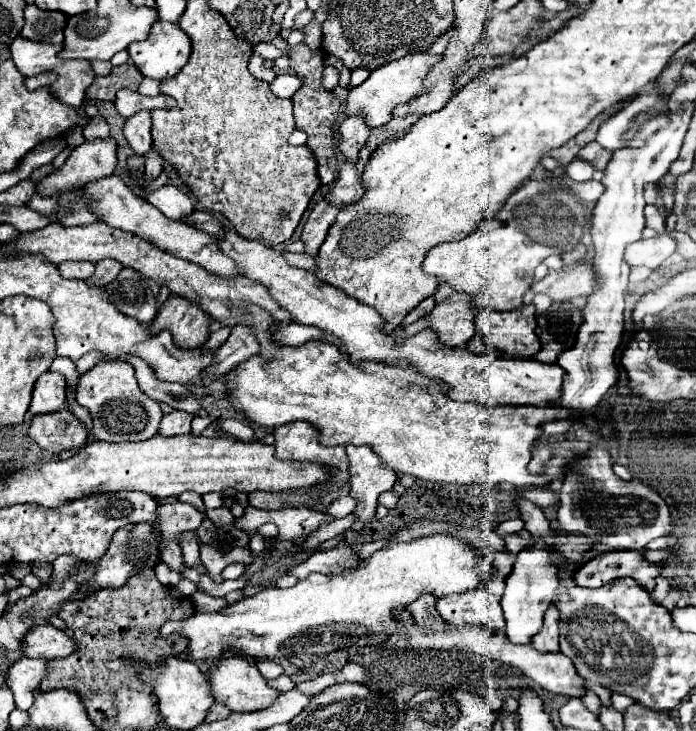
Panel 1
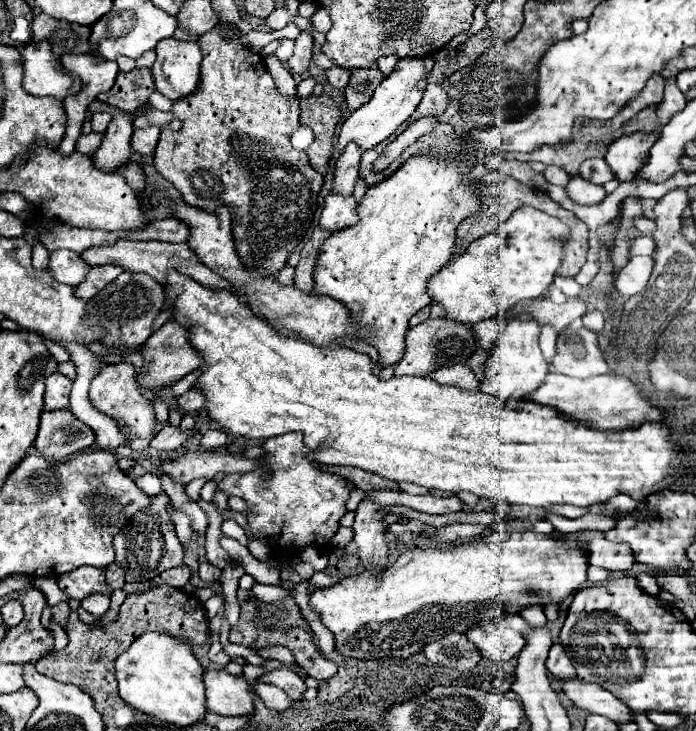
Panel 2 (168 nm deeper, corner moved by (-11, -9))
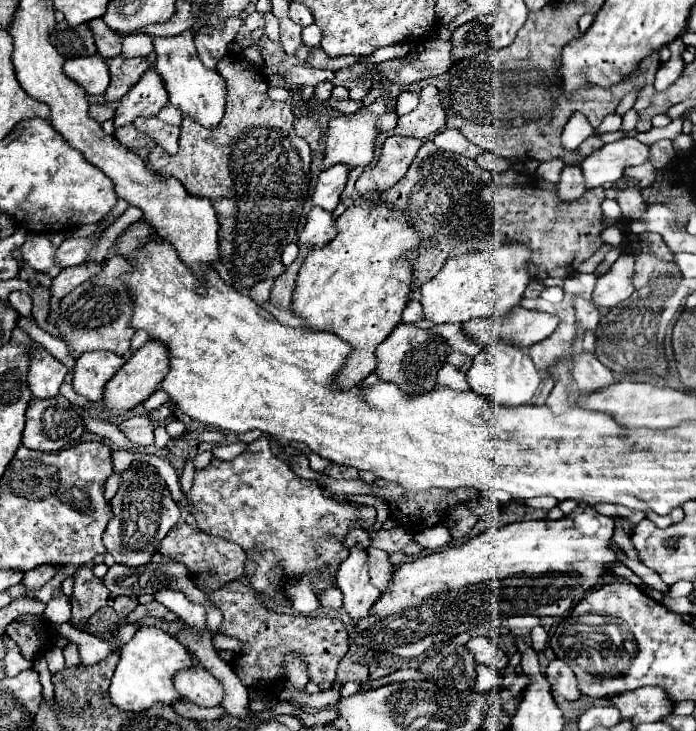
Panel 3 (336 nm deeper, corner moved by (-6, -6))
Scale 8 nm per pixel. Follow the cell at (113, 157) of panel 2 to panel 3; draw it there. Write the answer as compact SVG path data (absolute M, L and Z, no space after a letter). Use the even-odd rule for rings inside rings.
M149 68L143 74L143 80L139 80L139 84L135 84L135 88L131 88L131 92L123 96L123 100L119 100L119 106L113 118L115 128L133 122L139 116L157 116L157 112L167 102L169 102L169 96L163 88L161 76L153 68Z

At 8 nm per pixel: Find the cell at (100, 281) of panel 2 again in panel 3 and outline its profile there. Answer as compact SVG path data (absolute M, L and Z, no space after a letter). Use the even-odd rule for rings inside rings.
M95 262L71 266L71 268L63 268L63 272L59 272L59 276L55 276L55 280L51 282L49 292L51 292L51 296L63 298L63 296L67 296L73 288L77 288L77 286L83 284L85 280L93 278L99 270L101 270L101 264L95 264Z

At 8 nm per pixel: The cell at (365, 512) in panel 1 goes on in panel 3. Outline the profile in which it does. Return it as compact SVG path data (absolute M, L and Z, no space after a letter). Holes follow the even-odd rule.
M353 546L349 550L349 558L341 562L337 572L337 586L343 592L343 608L353 618L353 622L369 616L369 610L375 600L379 600L381 592L369 582L367 550L363 546Z

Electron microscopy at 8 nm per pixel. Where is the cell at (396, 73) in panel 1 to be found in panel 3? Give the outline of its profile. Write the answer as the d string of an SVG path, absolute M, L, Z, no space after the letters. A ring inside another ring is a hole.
M385 98L375 100L371 106L363 106L361 110L341 116L341 118L333 118L327 122L327 130L323 136L323 144L325 144L325 152L323 152L323 164L321 170L327 170L335 164L347 164L349 170L357 168L357 166L369 166L369 162L373 160L373 142L375 142L375 122L381 114L389 112Z

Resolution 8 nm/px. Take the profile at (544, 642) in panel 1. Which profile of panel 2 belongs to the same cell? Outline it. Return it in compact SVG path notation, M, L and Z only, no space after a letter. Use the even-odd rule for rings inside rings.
M554 643L552 649L550 649L550 657L546 661L546 667L548 671L552 673L552 677L556 679L570 679L576 675L576 669L572 665L572 659L566 655L564 651L564 645L562 643Z

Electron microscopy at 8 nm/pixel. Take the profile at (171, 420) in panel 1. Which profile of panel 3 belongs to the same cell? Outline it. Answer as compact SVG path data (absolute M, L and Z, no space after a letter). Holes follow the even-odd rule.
M133 416L119 422L119 430L135 444L141 444L141 446L153 444L153 424L145 416Z

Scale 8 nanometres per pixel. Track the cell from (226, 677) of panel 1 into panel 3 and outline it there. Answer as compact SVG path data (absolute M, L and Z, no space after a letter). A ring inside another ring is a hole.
M193 666L193 668L185 668L183 672L177 672L173 684L175 684L175 690L185 700L191 700L199 706L211 708L221 704L221 698L223 698L221 682L201 666Z

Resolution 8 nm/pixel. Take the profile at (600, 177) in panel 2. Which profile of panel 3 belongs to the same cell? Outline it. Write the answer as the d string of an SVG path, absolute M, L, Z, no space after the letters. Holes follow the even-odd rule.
M565 166L561 172L559 182L555 184L555 196L557 200L563 202L571 202L577 200L579 196L583 196L587 192L587 188L583 186L583 174L579 166Z

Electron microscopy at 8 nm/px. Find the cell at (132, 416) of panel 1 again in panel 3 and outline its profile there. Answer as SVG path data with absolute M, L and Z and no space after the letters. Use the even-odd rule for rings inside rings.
M113 352L81 354L73 368L73 390L87 400L99 402L103 398L103 386L123 364L125 358Z

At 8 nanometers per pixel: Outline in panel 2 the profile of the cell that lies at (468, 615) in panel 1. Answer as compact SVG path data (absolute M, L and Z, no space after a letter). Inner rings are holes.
M484 619L484 623L476 623L476 627L466 631L466 637L482 651L488 659L496 663L506 663L516 657L524 647L524 637L518 631L504 627L500 621Z

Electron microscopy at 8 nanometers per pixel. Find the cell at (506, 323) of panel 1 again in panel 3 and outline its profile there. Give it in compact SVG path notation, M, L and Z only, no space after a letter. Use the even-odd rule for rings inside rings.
M497 340L493 346L483 348L473 358L473 364L467 372L467 382L475 394L487 398L497 408L503 408L503 406L529 404L537 392L541 378L539 378L539 372L535 368L535 364L531 362L525 348L517 348L517 346L511 346L503 340Z

